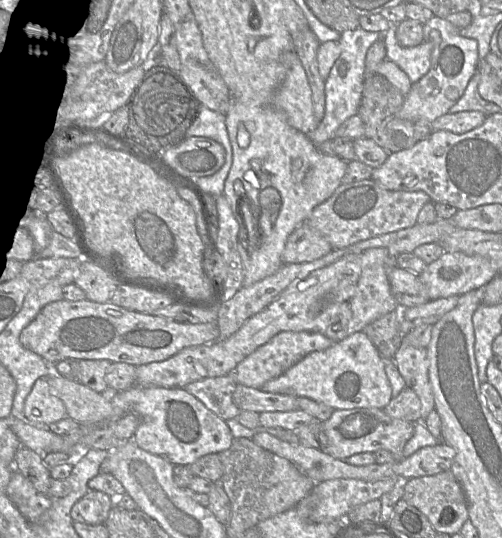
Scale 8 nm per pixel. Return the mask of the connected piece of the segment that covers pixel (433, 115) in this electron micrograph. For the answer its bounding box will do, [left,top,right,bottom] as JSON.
[399,16,478,122]

